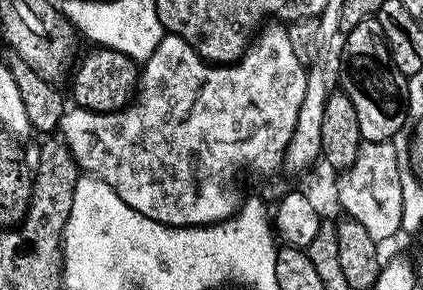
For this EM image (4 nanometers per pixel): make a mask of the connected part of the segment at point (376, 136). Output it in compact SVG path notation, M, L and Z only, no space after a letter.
M377 17L345 31L342 43L340 88L356 108L363 142L389 142L400 132L406 116L407 75L392 64Z

